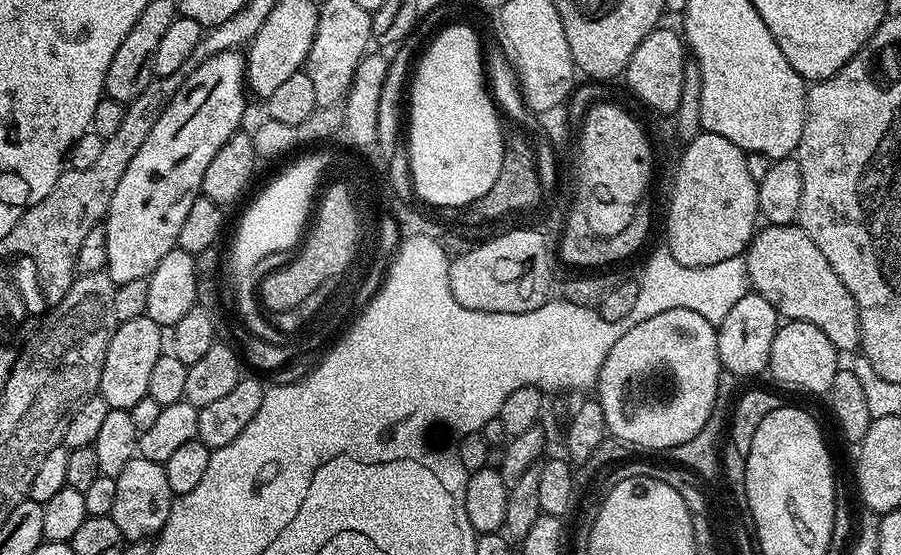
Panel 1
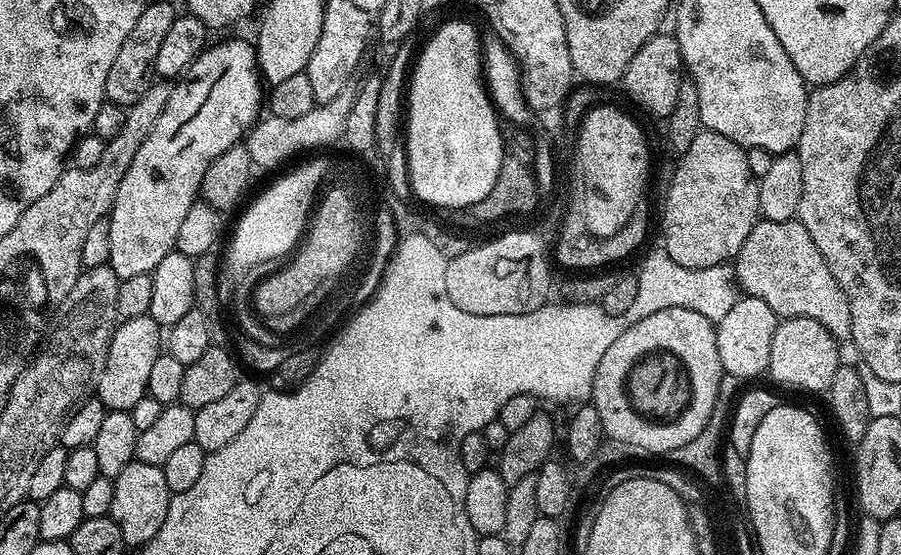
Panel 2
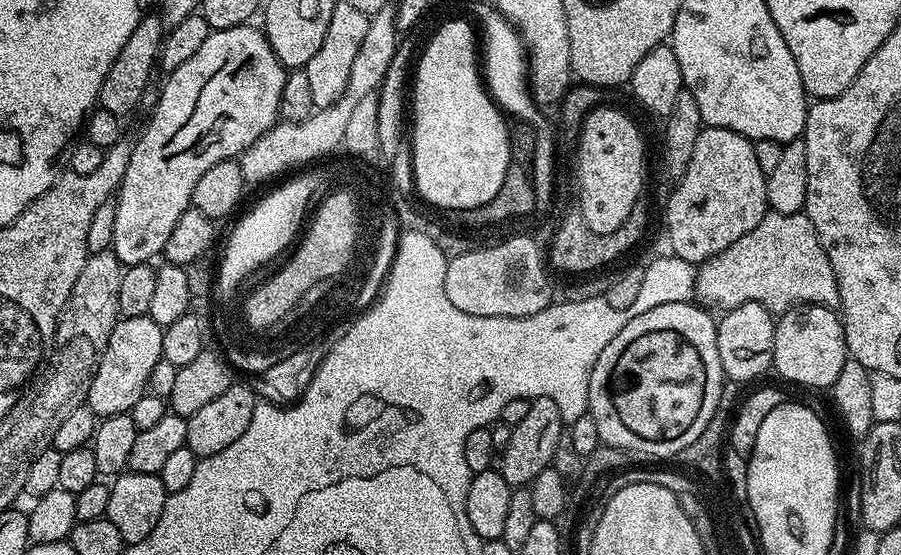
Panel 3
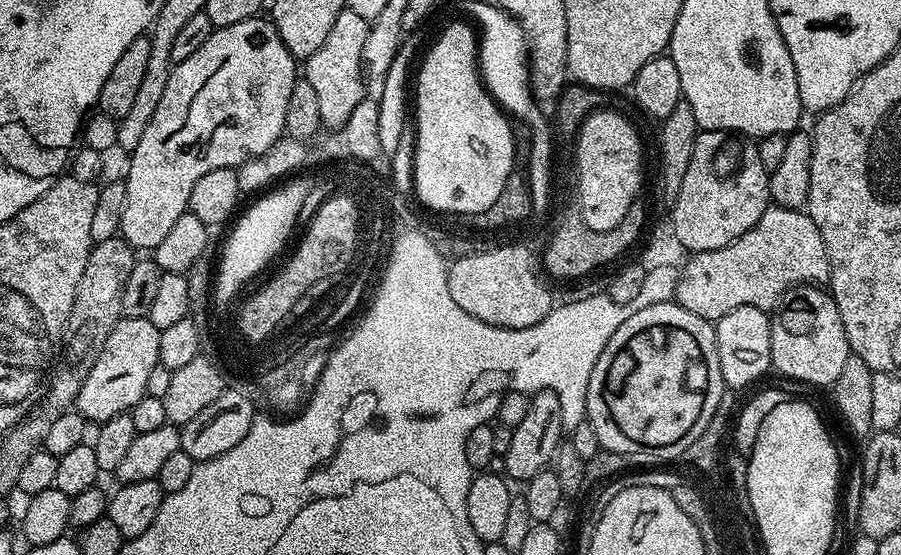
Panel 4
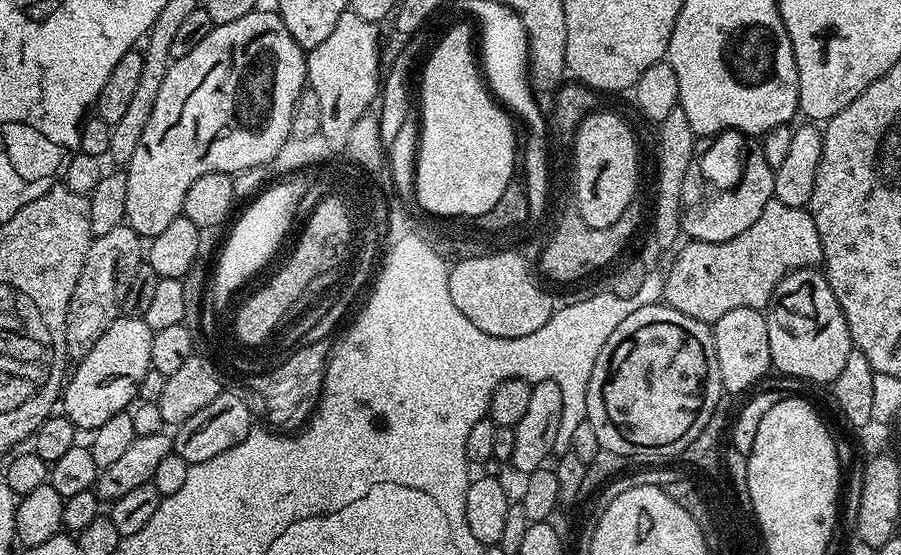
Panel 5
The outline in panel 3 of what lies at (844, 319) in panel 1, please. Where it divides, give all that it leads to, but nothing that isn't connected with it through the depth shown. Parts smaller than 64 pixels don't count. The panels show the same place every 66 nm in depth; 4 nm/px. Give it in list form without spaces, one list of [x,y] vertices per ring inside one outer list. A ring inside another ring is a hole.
[[[769,211],[734,246],[696,268],[694,296],[709,310],[737,308],[746,302],[758,302],[773,314],[783,314],[801,304],[821,304],[833,310],[840,307],[838,282],[822,250],[822,242],[803,212],[778,214]]]

